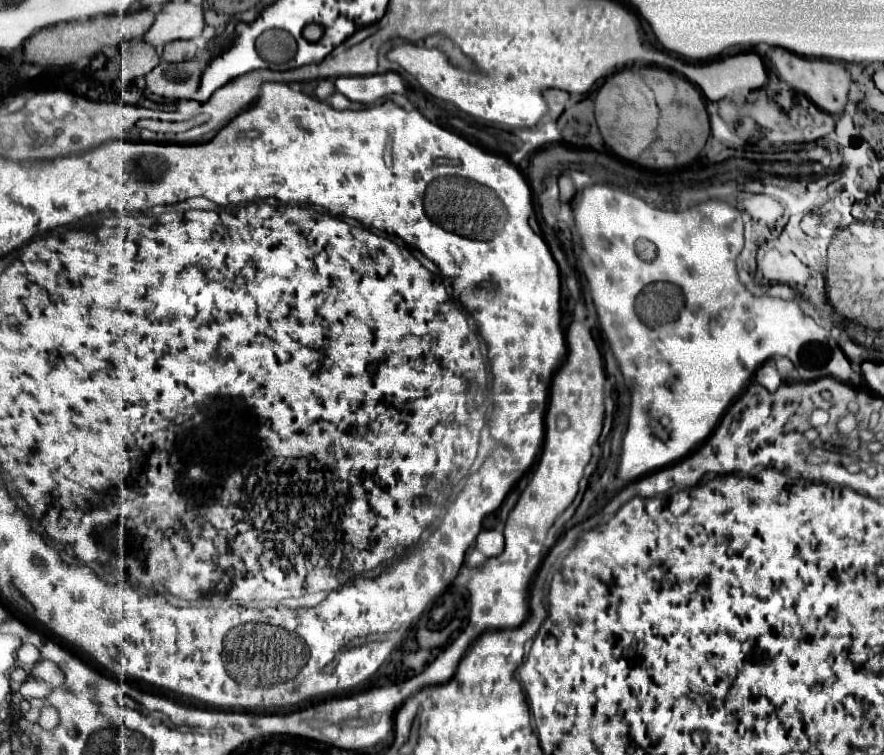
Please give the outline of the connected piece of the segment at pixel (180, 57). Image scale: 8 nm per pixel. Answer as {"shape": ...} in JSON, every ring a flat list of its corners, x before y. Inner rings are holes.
{"shape":[[171,41,163,49,163,59,169,63,179,63,195,57,197,45,193,41]]}

